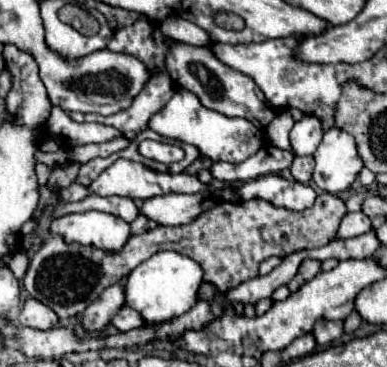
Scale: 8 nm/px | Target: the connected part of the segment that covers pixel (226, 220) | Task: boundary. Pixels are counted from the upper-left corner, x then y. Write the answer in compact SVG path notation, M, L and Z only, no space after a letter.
M321 192L315 204L307 210L283 210L263 200L247 202L219 202L215 208L203 212L197 220L185 226L157 226L145 234L131 234L119 252L105 252L93 246L69 244L61 234L53 234L31 258L23 286L31 298L49 306L61 320L81 314L99 294L125 278L135 266L161 250L175 250L199 262L203 268L203 282L209 282L217 292L227 292L251 278L259 276L259 264L265 258L285 258L297 250L321 248L337 234L347 206L339 196Z

